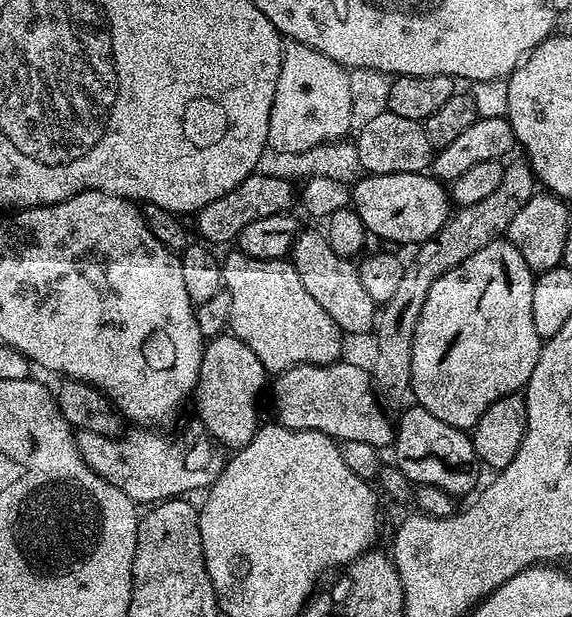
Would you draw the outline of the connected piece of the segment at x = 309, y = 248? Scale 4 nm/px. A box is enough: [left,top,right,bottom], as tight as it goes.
[291,229,379,335]

